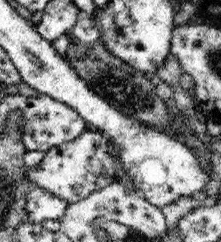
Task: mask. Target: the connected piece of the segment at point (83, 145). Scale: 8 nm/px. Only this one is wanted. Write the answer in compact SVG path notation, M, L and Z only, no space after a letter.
M85 130L77 138L55 146L45 153L41 164L28 168L27 179L38 187L45 188L49 193L67 201L79 202L92 192L97 192L105 185L113 184L118 178L114 171L114 159L109 154L109 140L101 131Z

